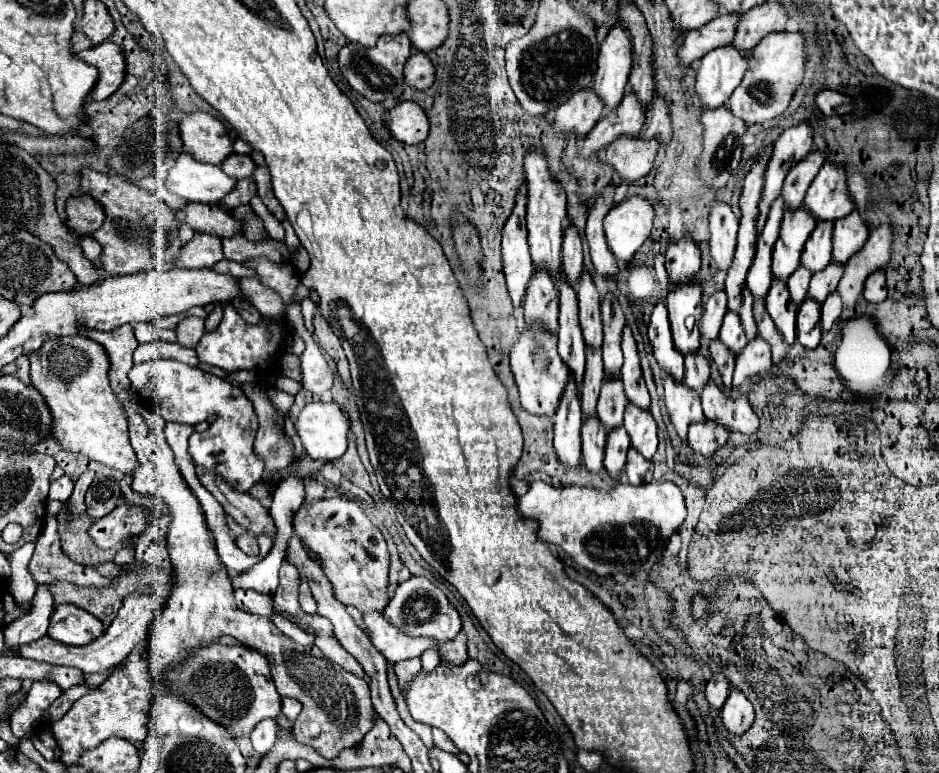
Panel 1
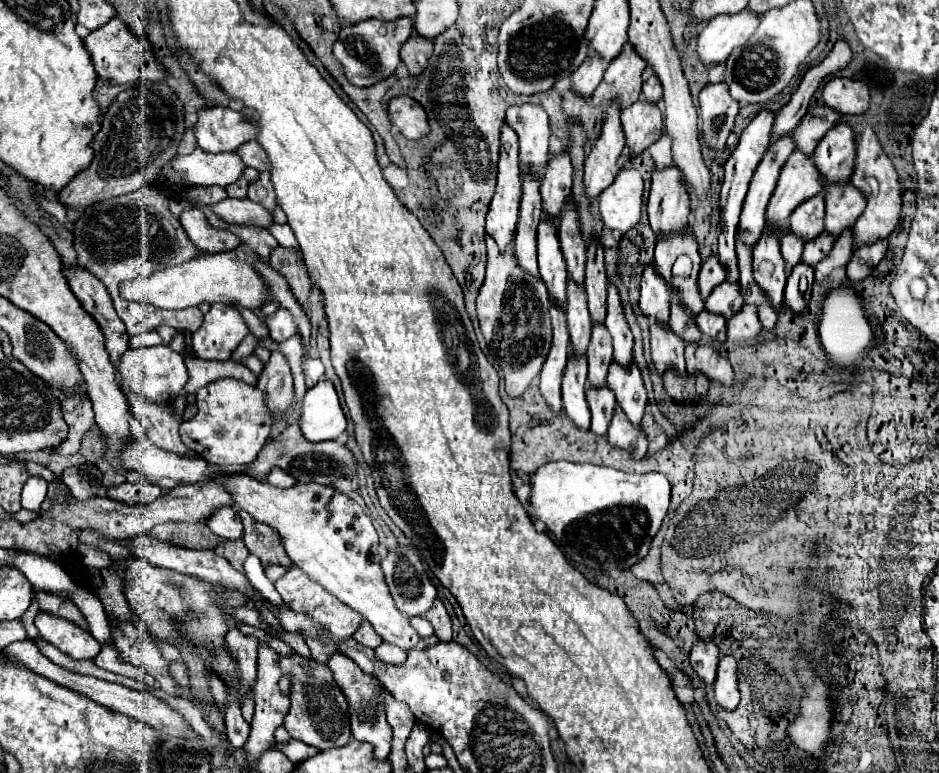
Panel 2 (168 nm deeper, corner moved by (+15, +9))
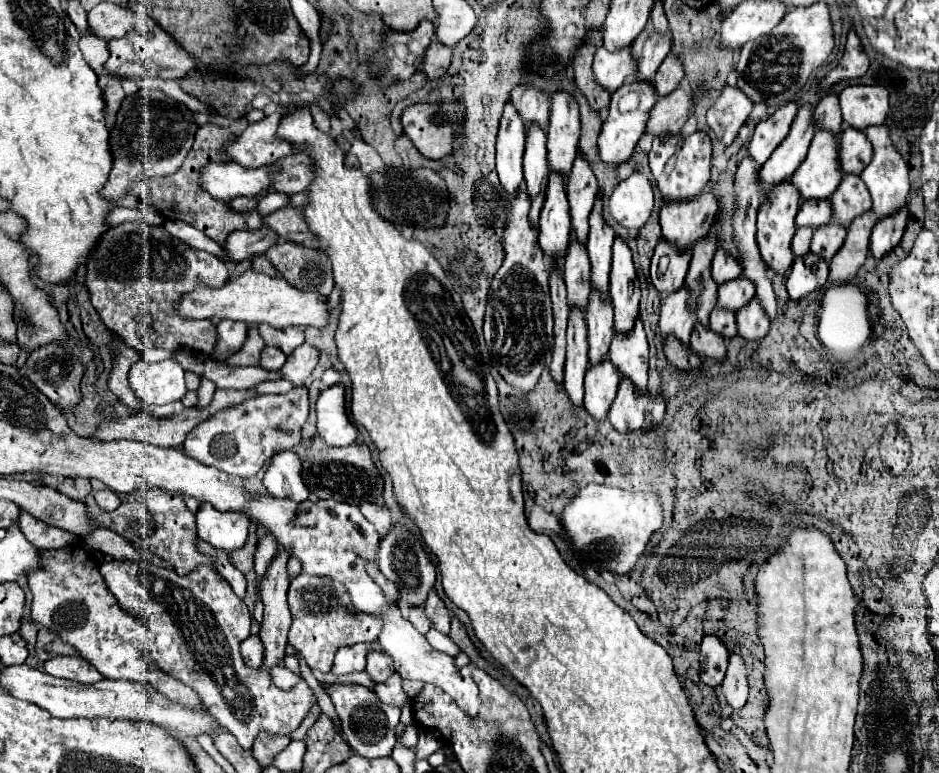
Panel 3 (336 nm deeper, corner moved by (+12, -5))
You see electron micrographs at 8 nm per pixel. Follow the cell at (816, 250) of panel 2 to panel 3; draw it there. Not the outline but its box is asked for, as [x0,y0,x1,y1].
[811,222,847,260]

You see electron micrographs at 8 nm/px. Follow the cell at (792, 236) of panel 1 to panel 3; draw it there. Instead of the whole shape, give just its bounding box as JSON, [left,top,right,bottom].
[791,130,843,200]

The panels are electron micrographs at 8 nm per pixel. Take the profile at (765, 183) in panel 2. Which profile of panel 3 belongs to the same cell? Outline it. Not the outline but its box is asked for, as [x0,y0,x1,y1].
[761,104,815,196]

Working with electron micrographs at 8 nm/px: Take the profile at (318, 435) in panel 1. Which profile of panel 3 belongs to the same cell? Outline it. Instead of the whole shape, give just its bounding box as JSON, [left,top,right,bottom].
[317,382,357,446]

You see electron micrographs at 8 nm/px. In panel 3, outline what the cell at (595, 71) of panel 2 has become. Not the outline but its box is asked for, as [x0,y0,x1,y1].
[593,46,637,92]

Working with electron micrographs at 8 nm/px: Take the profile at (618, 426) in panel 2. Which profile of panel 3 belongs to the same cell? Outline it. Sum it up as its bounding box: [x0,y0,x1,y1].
[609,378,665,432]

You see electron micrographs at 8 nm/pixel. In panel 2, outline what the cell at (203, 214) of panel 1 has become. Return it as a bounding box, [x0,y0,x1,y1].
[212,198,272,228]

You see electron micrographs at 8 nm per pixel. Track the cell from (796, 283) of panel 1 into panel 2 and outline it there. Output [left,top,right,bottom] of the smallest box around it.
[780,232,804,274]

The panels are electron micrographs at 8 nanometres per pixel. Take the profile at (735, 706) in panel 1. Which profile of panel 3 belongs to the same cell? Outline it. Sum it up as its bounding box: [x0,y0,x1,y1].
[721,654,747,708]

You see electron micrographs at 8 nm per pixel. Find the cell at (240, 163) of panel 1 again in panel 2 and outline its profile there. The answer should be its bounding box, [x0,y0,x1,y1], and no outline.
[236,142,268,172]

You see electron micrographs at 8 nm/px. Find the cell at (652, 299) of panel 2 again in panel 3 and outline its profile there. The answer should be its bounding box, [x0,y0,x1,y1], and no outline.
[651,240,691,292]

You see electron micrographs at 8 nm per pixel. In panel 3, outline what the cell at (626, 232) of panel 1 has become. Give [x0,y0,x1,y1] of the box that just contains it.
[609,172,653,228]

